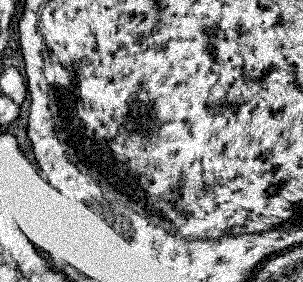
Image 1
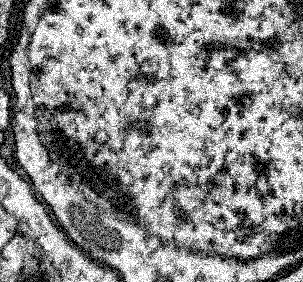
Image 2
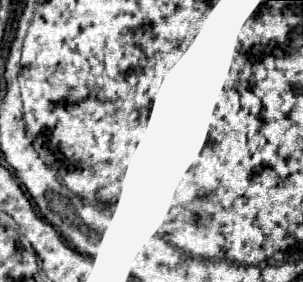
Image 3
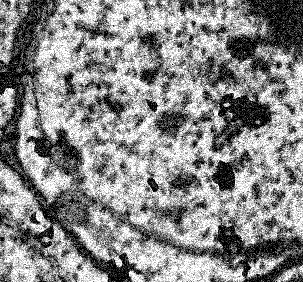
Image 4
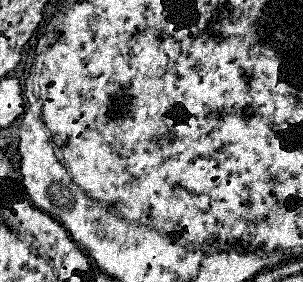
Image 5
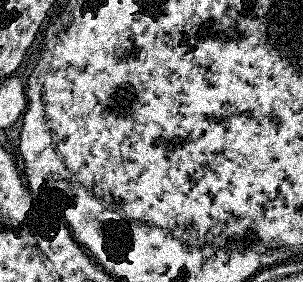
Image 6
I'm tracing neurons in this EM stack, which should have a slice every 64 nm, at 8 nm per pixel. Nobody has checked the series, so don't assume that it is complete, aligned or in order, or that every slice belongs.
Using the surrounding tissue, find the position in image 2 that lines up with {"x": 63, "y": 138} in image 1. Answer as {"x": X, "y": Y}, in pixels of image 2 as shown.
{"x": 55, "y": 153}

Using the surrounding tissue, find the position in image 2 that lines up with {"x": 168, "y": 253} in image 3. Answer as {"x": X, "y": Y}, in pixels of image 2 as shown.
{"x": 147, "y": 244}

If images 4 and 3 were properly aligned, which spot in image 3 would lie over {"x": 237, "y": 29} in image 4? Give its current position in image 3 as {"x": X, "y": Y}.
{"x": 251, "y": 35}

